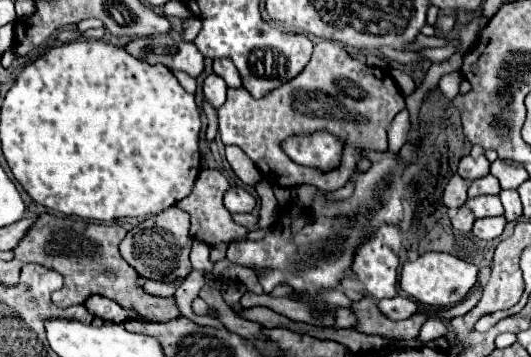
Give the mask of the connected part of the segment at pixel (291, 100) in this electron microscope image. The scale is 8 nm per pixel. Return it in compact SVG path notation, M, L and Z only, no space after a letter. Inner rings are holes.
M321 41L315 45L307 67L295 79L269 91L261 99L253 99L245 87L227 89L227 101L217 113L223 145L241 147L263 173L263 181L279 187L297 187L307 183L323 191L337 191L349 181L359 147L379 151L387 149L387 127L401 109L405 109L405 97L387 71L349 57L339 43ZM317 129L327 129L343 141L347 139L343 165L335 171L319 173L315 169L301 167L287 159L281 149L283 139L291 135L309 135Z

